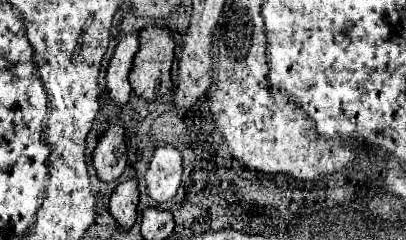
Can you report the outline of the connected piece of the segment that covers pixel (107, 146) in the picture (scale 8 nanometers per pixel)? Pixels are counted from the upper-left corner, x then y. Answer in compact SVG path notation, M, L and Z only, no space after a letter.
M114 119L108 131L98 141L98 147L92 153L92 165L98 173L98 179L110 183L124 173L126 167L126 143L124 143L124 127Z

